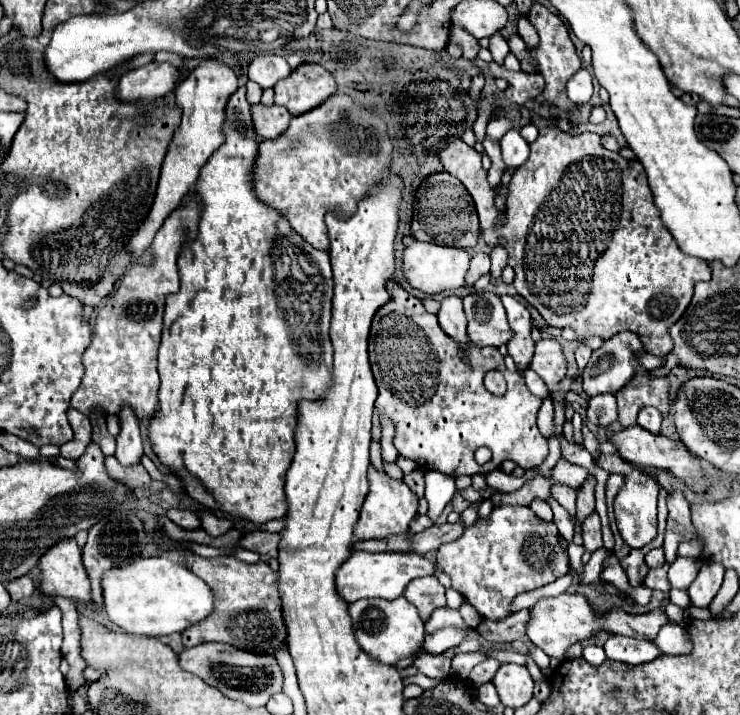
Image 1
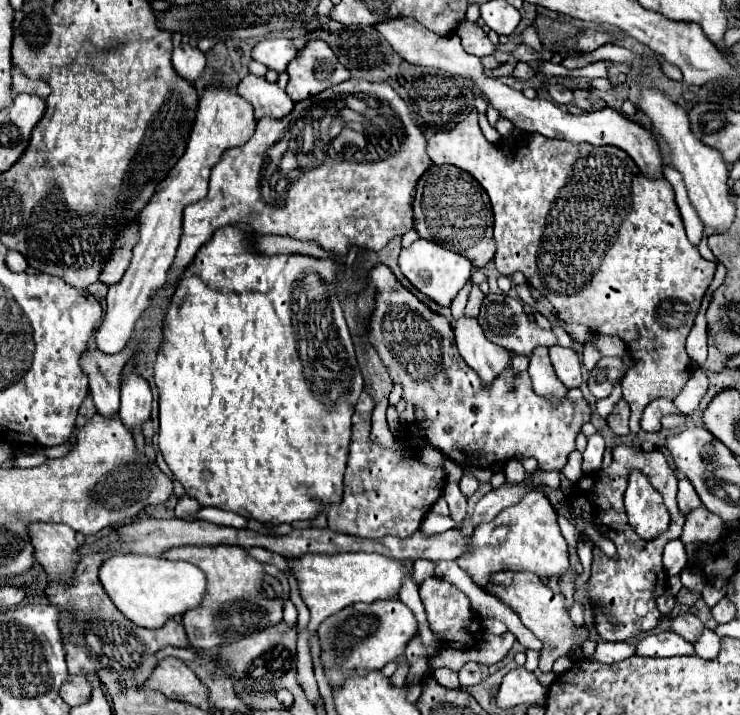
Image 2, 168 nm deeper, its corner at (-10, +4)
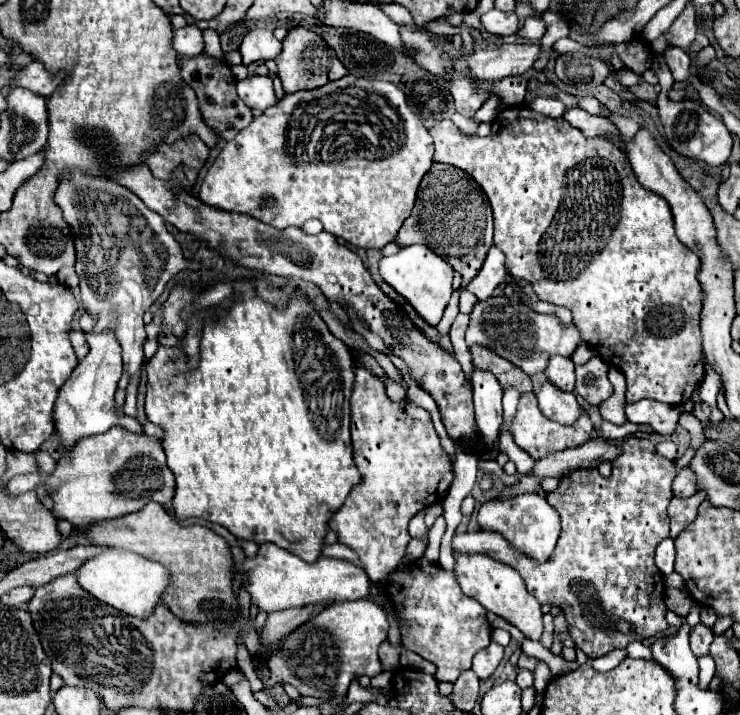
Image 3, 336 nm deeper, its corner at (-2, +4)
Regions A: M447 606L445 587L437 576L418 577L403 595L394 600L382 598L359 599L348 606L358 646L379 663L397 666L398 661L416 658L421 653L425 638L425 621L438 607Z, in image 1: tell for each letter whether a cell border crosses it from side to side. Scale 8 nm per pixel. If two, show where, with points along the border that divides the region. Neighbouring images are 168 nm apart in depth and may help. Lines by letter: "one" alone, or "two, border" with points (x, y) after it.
A: two, border (403, 593), (403, 596), (416, 609), (424, 621)

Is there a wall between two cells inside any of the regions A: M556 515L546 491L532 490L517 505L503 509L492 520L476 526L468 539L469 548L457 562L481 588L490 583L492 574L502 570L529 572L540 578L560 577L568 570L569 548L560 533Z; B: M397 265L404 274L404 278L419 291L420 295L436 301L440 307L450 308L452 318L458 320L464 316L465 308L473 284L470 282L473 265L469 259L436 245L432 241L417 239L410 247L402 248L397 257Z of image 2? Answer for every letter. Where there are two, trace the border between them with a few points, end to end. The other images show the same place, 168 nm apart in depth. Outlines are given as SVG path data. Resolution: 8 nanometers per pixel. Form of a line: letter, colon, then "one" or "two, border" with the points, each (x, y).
A: one
B: two, border (469, 281), (455, 295), (449, 307)

